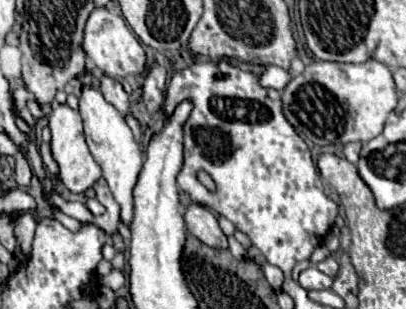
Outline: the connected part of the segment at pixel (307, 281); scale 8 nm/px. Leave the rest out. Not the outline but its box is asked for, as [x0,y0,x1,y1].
[299,266,331,290]

